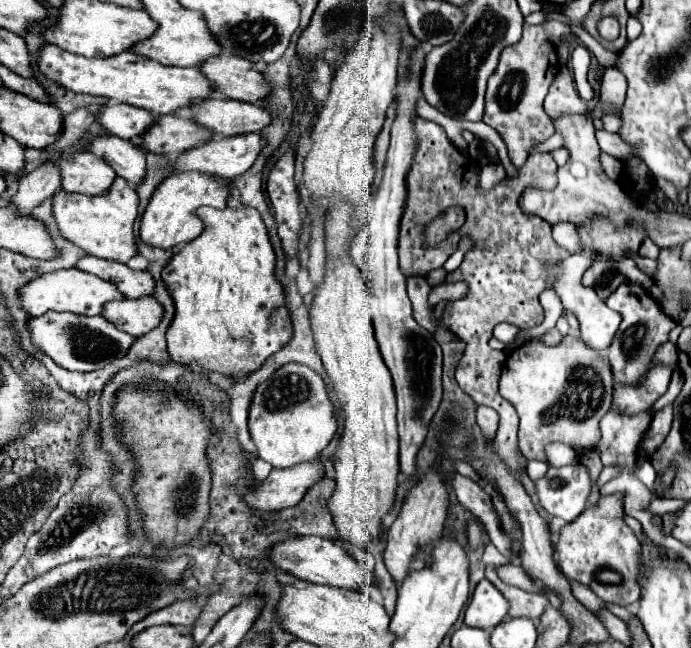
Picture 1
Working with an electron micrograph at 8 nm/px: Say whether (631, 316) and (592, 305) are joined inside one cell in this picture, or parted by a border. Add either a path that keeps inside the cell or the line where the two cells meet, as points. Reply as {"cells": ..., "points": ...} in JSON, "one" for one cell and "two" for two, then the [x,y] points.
{"cells":"two","points":[[605,300],[606,306],[615,310],[621,316],[619,330],[616,332],[612,345],[608,348]]}

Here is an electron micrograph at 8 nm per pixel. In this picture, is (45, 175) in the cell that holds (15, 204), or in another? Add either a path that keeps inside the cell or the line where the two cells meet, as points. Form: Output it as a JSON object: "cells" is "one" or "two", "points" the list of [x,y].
{"cells":"one","points":[[34,193]]}

